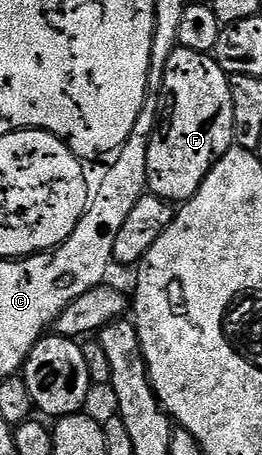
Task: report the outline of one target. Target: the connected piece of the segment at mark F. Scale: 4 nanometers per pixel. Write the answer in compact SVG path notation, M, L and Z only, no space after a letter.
M178 46L171 52L171 60L167 60L167 68L165 69L165 78L161 81L161 112L159 121L153 135L151 136L151 144L147 148L147 190L148 193L155 195L174 204L184 204L188 202L191 196L195 196L195 192L199 192L199 188L203 184L203 180L213 171L215 165L221 157L228 152L234 145L233 140L233 109L231 108L231 88L229 87L230 75L223 72L223 68L219 68L219 64L209 54L200 54L199 52L191 52L187 48Z

